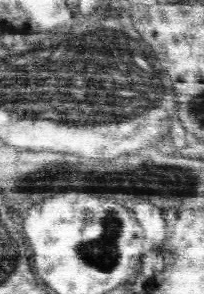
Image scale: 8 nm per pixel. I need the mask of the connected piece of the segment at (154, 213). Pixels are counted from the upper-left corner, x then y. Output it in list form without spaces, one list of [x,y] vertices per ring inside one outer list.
[[[140,201],[134,206],[134,217],[144,231],[144,253],[152,251],[152,248],[160,247],[166,239],[166,222],[162,208],[152,205],[150,201]]]

